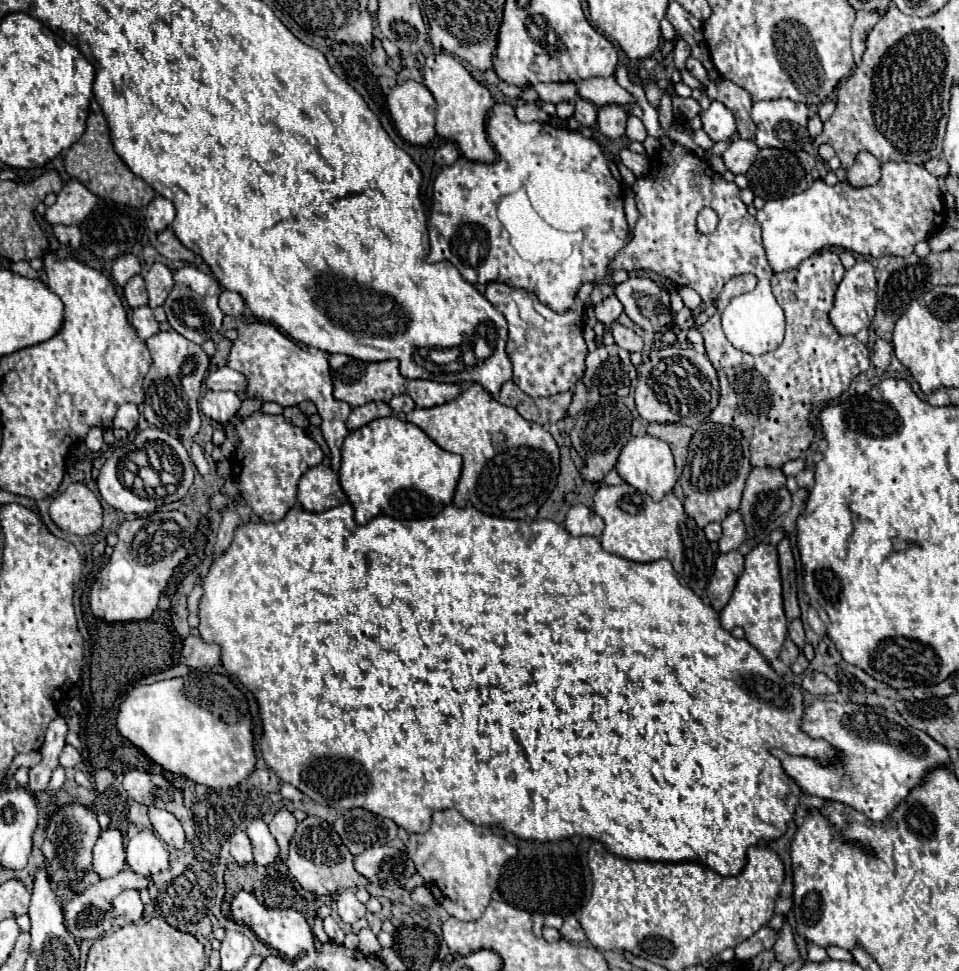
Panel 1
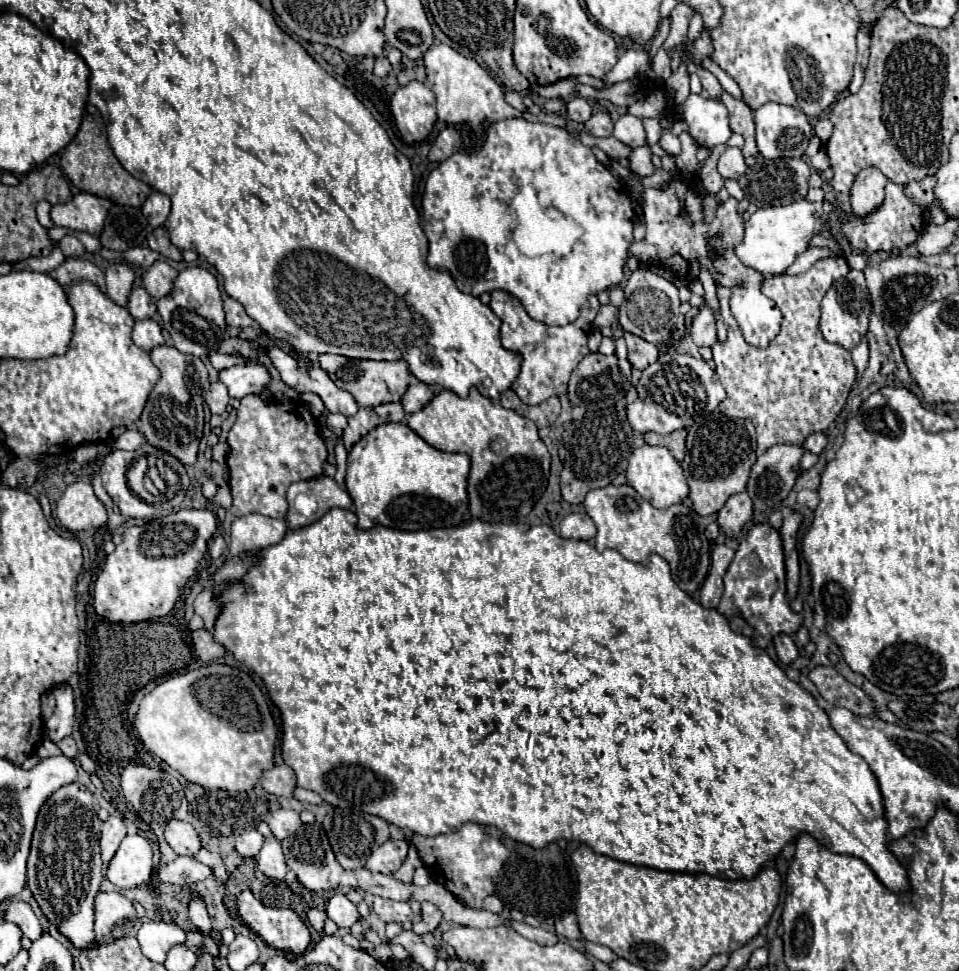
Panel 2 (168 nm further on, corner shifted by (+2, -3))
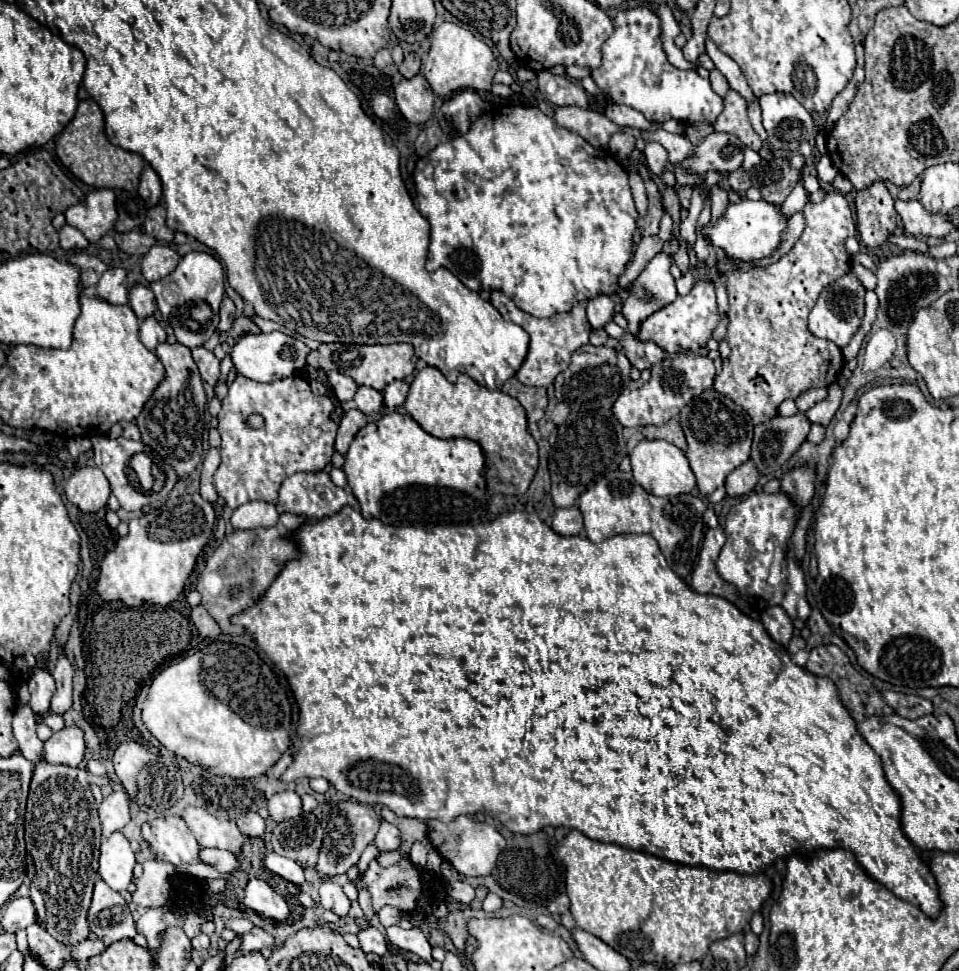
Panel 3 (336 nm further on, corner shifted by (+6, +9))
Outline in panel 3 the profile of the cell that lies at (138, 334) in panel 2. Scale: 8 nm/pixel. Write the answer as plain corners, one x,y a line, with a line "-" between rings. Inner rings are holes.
146,318
140,322
140,340
148,350
156,350
158,344
166,342
166,330
158,324
156,318

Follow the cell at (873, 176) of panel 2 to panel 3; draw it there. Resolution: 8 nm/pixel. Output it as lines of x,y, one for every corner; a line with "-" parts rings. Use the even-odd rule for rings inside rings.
882,182
856,192
856,218
860,240
868,248
882,246
896,228
894,200

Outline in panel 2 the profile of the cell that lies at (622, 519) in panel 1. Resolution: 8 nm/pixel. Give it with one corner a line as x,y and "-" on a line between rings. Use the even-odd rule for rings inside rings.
606,486
586,494
584,500
586,514
598,528
594,546
598,552
616,550
626,560
644,562
650,554
662,556
670,568
676,584
686,594
696,594
706,580
710,568
710,542
704,536
706,526
712,522
712,516
702,518
686,504
674,504
666,510
654,508
646,498
638,496
632,486

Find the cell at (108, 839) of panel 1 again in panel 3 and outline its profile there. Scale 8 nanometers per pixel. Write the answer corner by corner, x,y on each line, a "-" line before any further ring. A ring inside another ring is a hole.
114,790
108,794
102,804
98,806
100,822
102,822
102,836
110,836
116,830
122,830
130,822
130,808
128,808
128,794
122,790

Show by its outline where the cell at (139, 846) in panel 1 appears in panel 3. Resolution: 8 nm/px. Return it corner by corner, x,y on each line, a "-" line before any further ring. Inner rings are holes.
114,832
110,838
102,840
100,848
100,878
116,892
122,892
132,882
132,870
136,866
134,852
128,838
122,832

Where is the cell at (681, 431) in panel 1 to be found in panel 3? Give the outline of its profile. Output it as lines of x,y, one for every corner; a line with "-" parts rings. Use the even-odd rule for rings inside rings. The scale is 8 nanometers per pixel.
678,418
668,420
664,426
644,426
642,434
646,440
666,440
666,442
678,446
680,450
686,450
686,438
684,438

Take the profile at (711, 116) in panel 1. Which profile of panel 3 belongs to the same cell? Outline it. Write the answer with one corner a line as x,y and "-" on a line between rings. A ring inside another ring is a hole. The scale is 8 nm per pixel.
648,4
620,10
614,18
614,34
602,44
602,64
592,70
596,86
610,102
632,106
660,124
666,120
712,124
722,112
722,98
696,70
680,70
668,62
660,34
660,18

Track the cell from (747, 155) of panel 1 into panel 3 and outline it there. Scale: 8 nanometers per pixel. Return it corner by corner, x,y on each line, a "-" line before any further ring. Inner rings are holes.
714,132
696,144
694,156
686,158
682,166
688,174
706,174
710,170
732,172
740,168
742,156
744,144
734,134

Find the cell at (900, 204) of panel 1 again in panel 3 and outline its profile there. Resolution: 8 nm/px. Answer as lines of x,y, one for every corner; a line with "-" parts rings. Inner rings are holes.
742,198
736,204
728,204
724,216
716,220
714,224
708,222
698,230
702,238
710,242
710,246
722,248
726,256
738,258
738,260
754,260
754,258
766,258
770,256
776,246
780,244
782,230
786,228
786,218
782,218
780,208
774,204
768,204
764,200
752,202
748,198

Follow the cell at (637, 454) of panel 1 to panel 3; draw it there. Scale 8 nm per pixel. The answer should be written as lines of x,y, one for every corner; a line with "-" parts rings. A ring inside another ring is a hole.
642,440
630,454
630,460
632,460
632,474
638,480
638,484
654,496
688,494
696,486
696,478
688,464
688,458
680,448
676,448
666,440

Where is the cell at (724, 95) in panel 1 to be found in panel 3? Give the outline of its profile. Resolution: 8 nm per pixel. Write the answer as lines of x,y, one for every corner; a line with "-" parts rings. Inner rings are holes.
730,90
728,96
724,98
724,110
718,116
718,120
714,122
714,130
730,132
730,134
738,136
746,148
752,148
758,152
762,148
762,138
752,130
746,108
748,108
746,100
742,100
742,96
738,96
738,92

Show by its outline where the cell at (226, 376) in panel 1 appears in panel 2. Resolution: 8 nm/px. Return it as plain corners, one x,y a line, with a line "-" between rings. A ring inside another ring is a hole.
246,360
246,366
232,366
226,370
220,370
218,382
222,382
228,388
230,398
244,398
248,394
254,394
262,390
270,380
270,374
266,368
258,362

